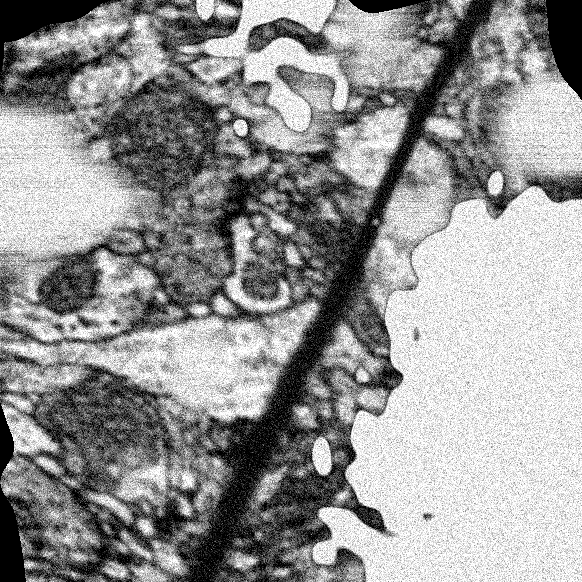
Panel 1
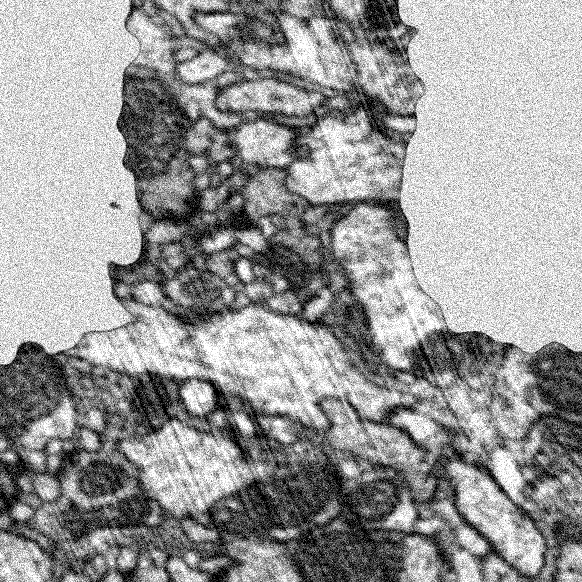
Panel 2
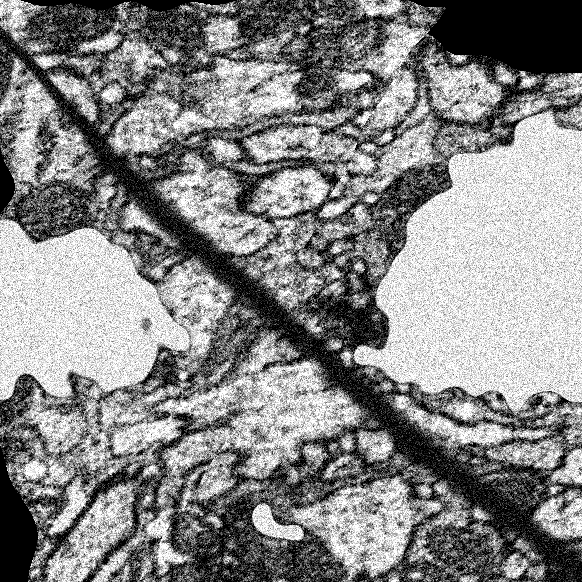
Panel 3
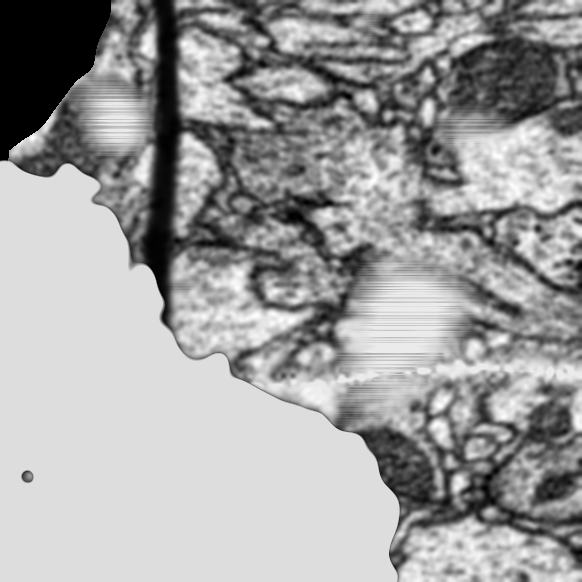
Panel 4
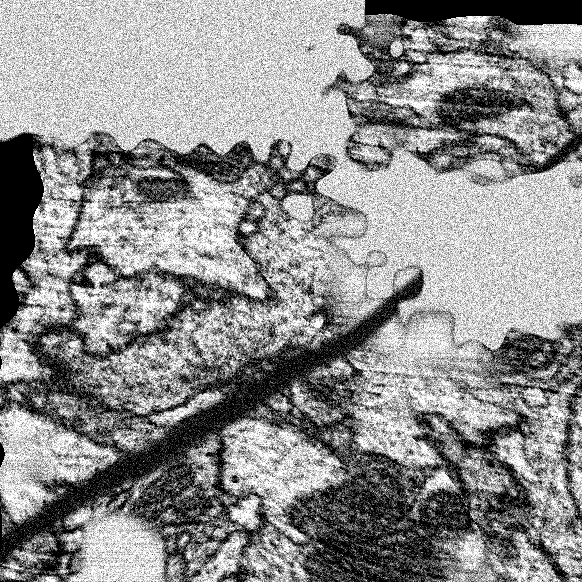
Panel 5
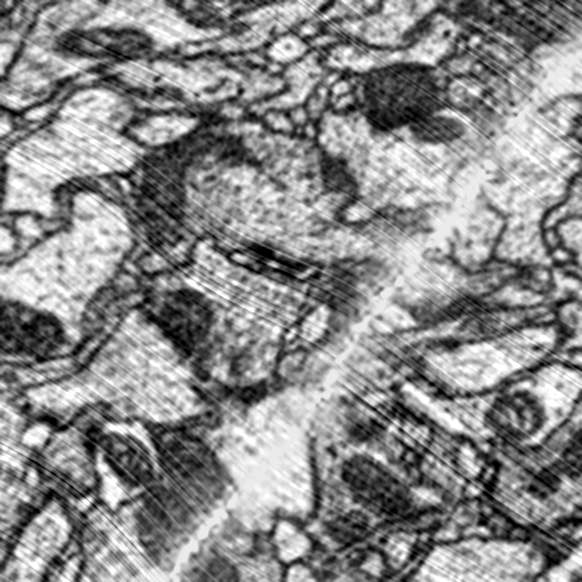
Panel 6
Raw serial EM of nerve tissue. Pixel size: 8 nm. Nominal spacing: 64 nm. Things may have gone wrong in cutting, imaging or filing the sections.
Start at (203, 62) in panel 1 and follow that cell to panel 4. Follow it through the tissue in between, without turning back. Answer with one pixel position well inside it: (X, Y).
(417, 21)

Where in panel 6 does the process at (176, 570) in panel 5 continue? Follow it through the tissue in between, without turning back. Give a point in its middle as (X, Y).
(372, 563)

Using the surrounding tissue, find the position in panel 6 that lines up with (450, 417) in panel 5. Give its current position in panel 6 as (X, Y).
(101, 398)

